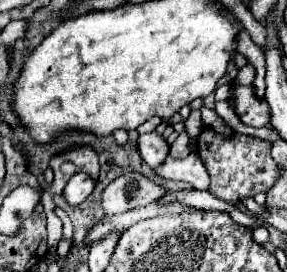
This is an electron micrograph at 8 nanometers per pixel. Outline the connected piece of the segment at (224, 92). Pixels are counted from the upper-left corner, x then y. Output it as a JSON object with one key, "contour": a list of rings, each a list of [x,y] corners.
{"contour":[[[220,85],[216,89],[216,101],[234,99],[234,111],[244,125],[266,127],[270,123],[270,107],[266,101],[258,101],[250,87]]]}

